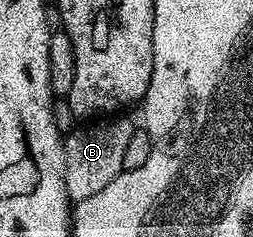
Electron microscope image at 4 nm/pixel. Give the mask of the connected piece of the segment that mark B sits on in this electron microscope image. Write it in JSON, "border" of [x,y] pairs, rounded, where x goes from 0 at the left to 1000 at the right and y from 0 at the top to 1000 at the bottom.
{"border":[[[462,481],[443,498],[399,498],[379,515],[340,523],[352,523],[340,540],[292,536],[249,591],[257,797],[277,848],[289,852],[360,835],[360,819],[391,819],[391,802],[407,802],[423,768],[439,768],[486,722],[486,650],[518,603],[518,565],[534,553],[534,523],[522,523],[494,481]]]}

